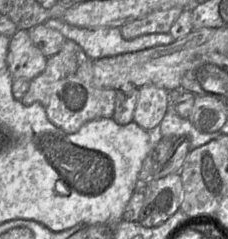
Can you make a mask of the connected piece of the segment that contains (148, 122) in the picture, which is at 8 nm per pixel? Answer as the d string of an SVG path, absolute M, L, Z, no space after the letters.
M145 85L139 88L139 95L133 121L141 128L156 133L169 106L169 92L155 85Z

